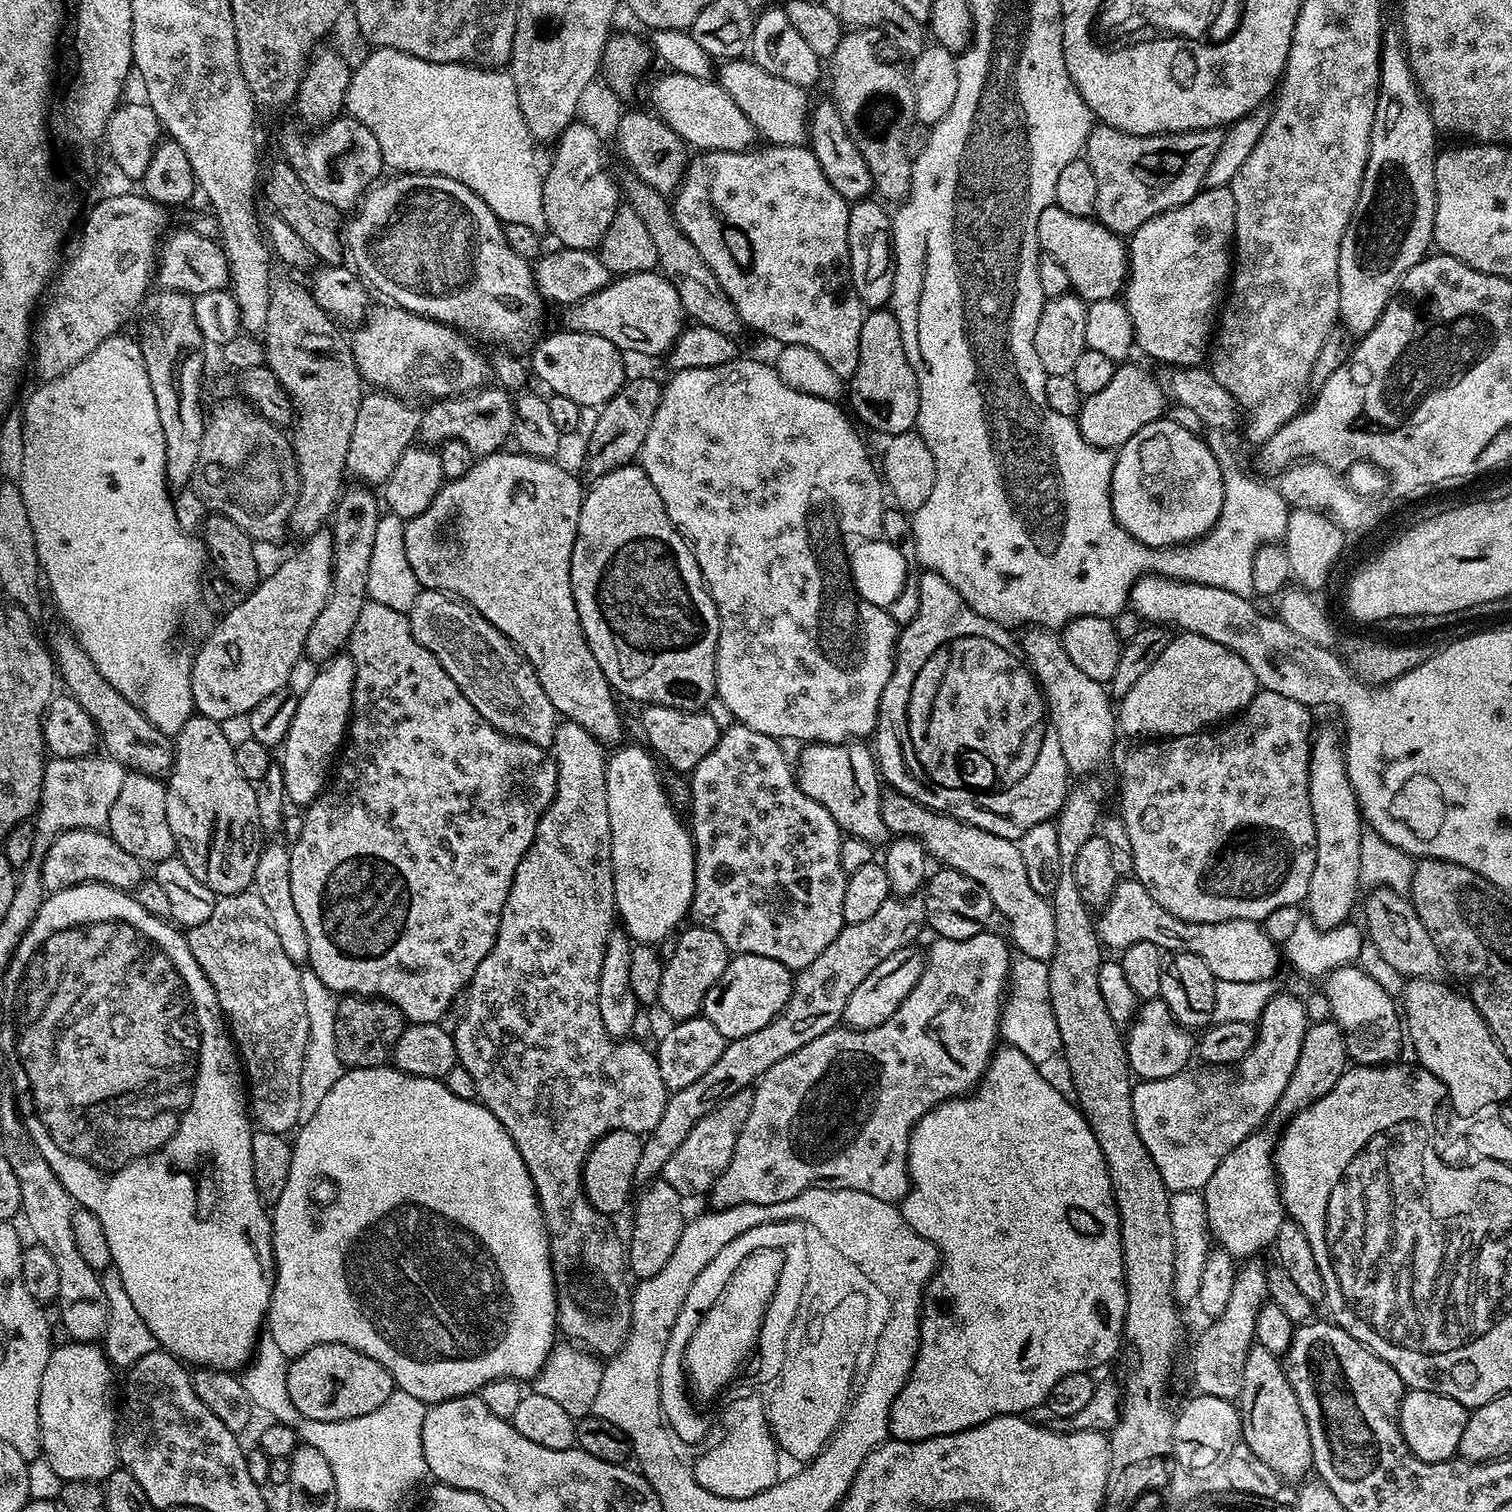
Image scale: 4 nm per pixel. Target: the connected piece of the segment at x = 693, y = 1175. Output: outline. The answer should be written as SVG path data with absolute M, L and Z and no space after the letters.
M748 1090L726 1097L718 1107L710 1110L710 1114L706 1114L706 1118L697 1122L694 1130L686 1134L682 1146L670 1154L670 1162L666 1162L662 1178L674 1186L682 1198L711 1193L714 1182L718 1182L734 1158L734 1146L738 1143L738 1134L742 1134L742 1126L746 1126L746 1118L750 1118L751 1105L752 1094Z

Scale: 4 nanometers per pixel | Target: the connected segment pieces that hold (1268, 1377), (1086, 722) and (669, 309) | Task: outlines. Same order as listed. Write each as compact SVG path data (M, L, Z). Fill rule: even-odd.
M1253 1343L1252 1348L1246 1354L1246 1366L1243 1367L1242 1374L1244 1377L1238 1397L1242 1442L1246 1446L1250 1446L1250 1450L1254 1450L1254 1454L1258 1454L1258 1458L1262 1458L1262 1462L1266 1462L1266 1466L1270 1466L1270 1470L1278 1473L1281 1481L1303 1481L1313 1471L1310 1430L1306 1426L1302 1406L1298 1406L1298 1394L1294 1394L1294 1386L1290 1386L1284 1373L1281 1357L1270 1354L1270 1350Z
M1028 626L1021 632L1024 633L1018 636L1020 649L1044 693L1048 718L1056 727L1068 771L1076 778L1091 777L1094 774L1091 772L1103 766L1104 759L1112 752L1112 743L1118 737L1118 716L1109 689L1094 682L1094 678L1087 674L1082 674L1082 670L1070 662L1070 654L1066 654L1063 639L1053 629Z
M656 270L609 279L608 285L598 290L598 294L590 294L590 298L581 300L579 304L569 304L561 312L564 312L560 316L561 322L564 323L561 325L565 329L598 334L606 338L606 342L614 342L614 346L619 348L621 353L637 352L640 356L663 357L672 349L672 344L686 327L684 307L682 302L678 302L678 290L674 290L667 278Z

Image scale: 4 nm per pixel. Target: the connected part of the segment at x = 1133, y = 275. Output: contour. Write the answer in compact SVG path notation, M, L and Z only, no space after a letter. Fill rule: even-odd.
M1231 187L1204 188L1197 196L1190 198L1190 202L1186 202L1174 210L1166 210L1146 222L1142 222L1142 226L1138 226L1138 230L1131 233L1130 239L1126 244L1128 249L1128 279L1122 289L1122 299L1126 310L1130 314L1132 334L1137 349L1141 348L1150 359L1161 360L1164 364L1174 364L1172 366L1175 366L1177 369L1191 368L1199 365L1202 361L1200 359L1202 359L1203 356L1205 359L1206 353L1210 348L1210 341L1214 336L1214 325L1218 320L1218 309L1225 299L1226 289L1230 284L1230 273L1234 267L1235 238L1236 207L1234 206L1234 194L1232 193Z

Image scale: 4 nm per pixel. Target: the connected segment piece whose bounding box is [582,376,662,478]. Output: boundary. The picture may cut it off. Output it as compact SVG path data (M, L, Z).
M636 376L625 382L595 413L596 421L592 424L592 433L587 433L588 453L586 454L583 475L589 478L605 476L610 470L618 470L624 464L631 464L640 455L642 442L646 442L646 430L654 420L654 410L658 408L662 391L661 381L652 376Z

